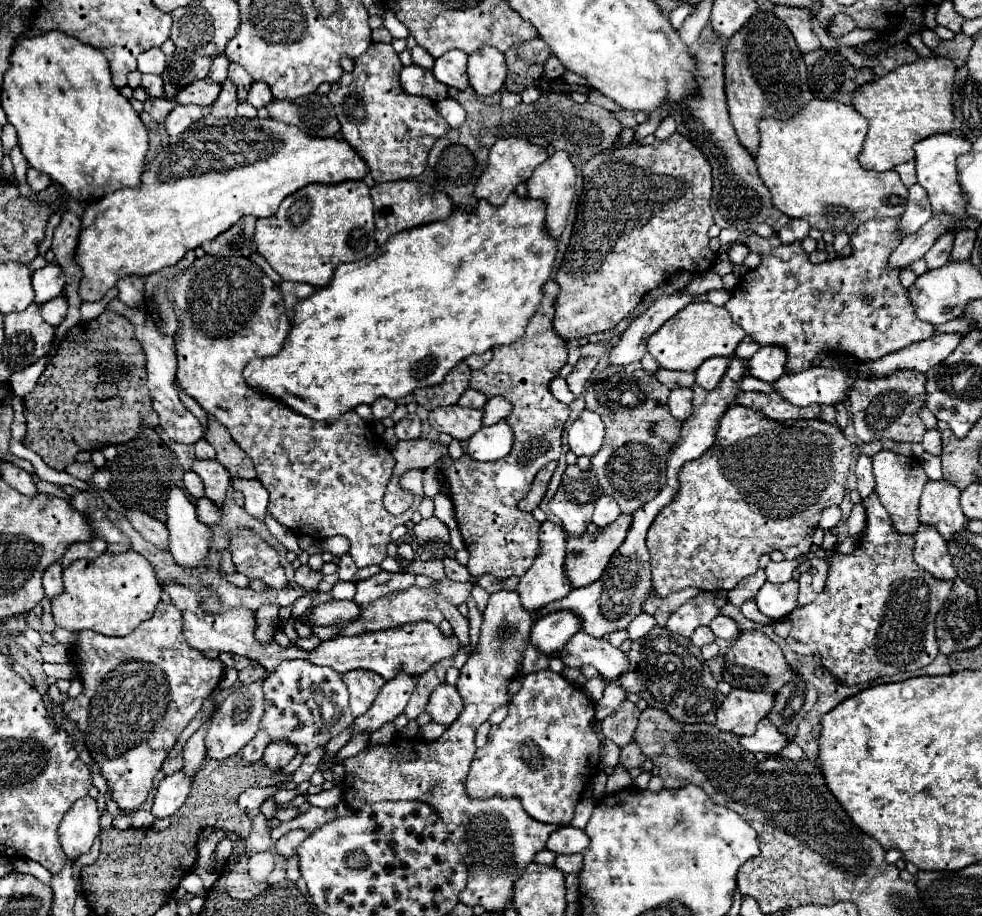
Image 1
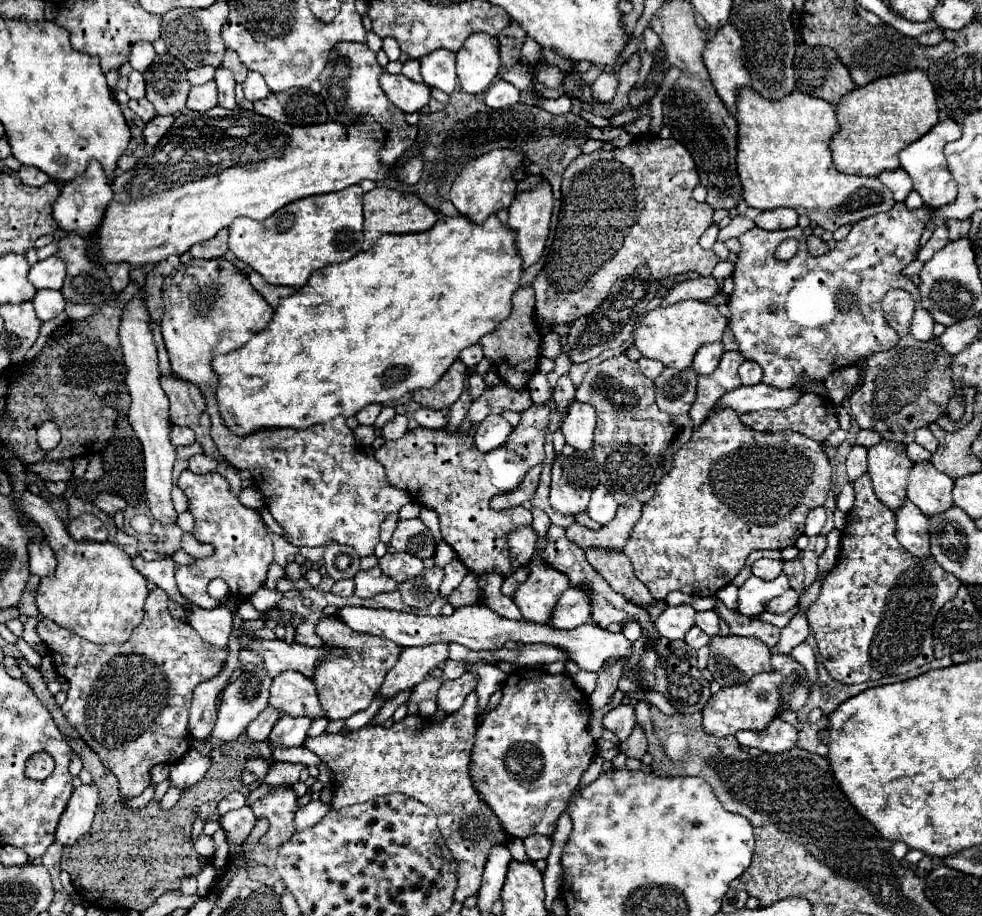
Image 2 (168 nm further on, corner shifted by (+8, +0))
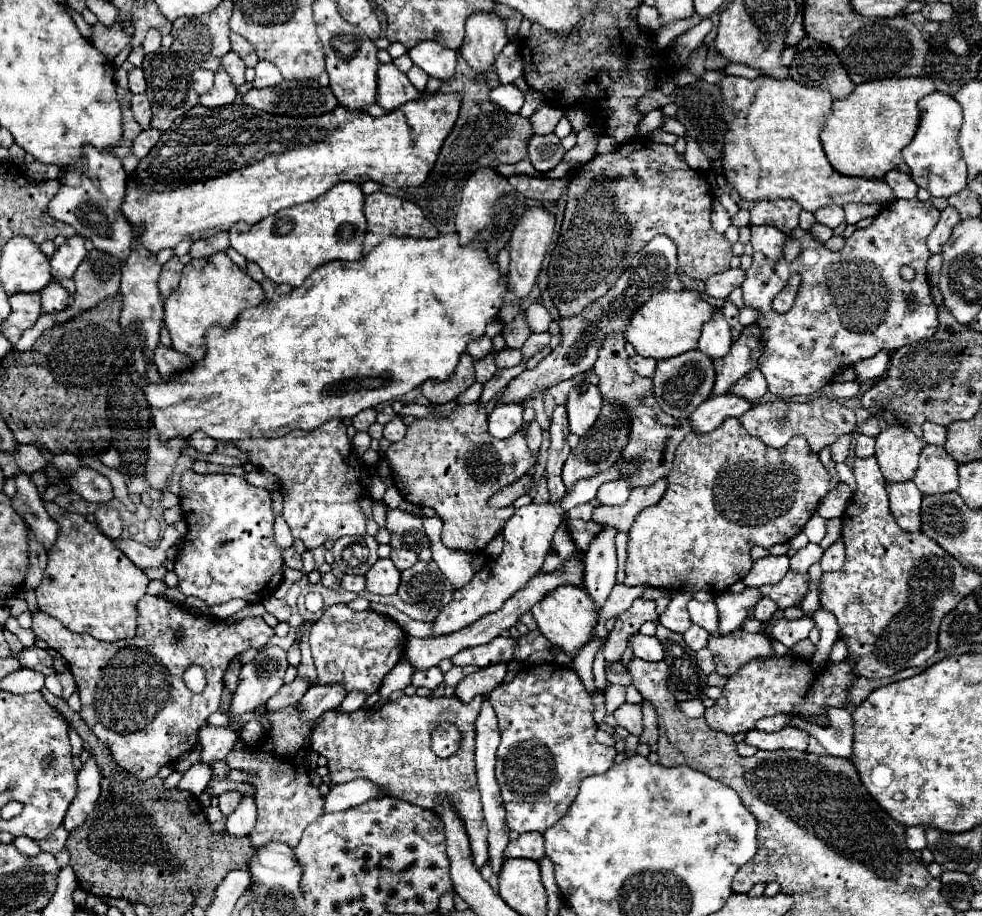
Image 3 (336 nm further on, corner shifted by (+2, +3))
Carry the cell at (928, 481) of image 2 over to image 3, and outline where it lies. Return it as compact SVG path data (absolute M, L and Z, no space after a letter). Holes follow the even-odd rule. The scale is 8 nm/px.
M925 445L919 457L919 469L913 483L923 495L939 495L957 491L957 463L943 447Z

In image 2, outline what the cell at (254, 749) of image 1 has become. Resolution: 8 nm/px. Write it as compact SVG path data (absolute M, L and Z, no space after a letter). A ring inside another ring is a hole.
M265 708L247 728L247 736L251 740L265 740L273 728L273 724L279 720L281 712L273 710L273 708Z

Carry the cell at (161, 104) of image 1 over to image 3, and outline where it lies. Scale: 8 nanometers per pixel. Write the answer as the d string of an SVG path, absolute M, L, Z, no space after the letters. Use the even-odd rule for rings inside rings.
M133 95L131 97L131 111L143 129L151 127L151 103L149 103L147 95Z

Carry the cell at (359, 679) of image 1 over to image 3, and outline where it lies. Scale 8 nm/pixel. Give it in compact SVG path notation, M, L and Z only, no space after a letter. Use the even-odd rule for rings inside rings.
M331 605L311 627L309 645L317 667L317 685L341 685L347 693L363 691L373 695L379 691L385 675L403 659L407 635L389 617L375 611L353 611L347 605ZM373 633L393 633L393 647L385 637Z

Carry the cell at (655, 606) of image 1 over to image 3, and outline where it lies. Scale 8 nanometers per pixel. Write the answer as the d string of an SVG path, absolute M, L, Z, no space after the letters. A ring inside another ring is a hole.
M571 519L571 529L573 529L573 537L575 537L575 543L579 545L579 549L583 549L583 553L589 549L591 541L603 531L599 525L595 525L593 521L573 521Z

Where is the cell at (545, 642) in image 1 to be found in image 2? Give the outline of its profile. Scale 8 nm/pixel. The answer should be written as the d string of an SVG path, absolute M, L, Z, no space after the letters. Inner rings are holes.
M569 586L565 590L565 594L559 598L549 626L561 628L561 630L571 630L571 628L577 628L577 626L589 622L591 612L593 610L589 608L589 596L585 596L585 592L581 592L577 588Z

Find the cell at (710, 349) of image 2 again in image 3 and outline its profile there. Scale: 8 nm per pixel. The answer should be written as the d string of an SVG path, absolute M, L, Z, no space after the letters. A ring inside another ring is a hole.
M715 309L715 317L703 325L703 333L699 339L699 351L711 359L721 359L731 347L731 333L725 317L719 309Z

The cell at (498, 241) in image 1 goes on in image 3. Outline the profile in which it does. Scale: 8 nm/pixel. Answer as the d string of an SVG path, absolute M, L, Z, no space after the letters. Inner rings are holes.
M457 233L437 235L435 239L415 239L415 237L391 235L359 261L331 261L331 263L317 267L311 273L311 277L307 277L307 281L301 287L293 289L289 295L263 301L259 307L241 313L237 323L231 329L221 329L221 327L209 329L207 337L205 337L207 339L205 359L201 363L197 363L195 369L191 369L191 373L181 373L179 377L163 379L161 383L153 383L145 389L145 397L151 407L153 423L159 431L161 439L171 439L171 437L185 437L187 439L193 431L201 429L209 437L229 443L235 439L249 439L249 437L283 437L285 433L289 433L293 429L313 431L329 419L355 417L359 411L363 411L367 407L377 407L379 403L385 403L391 399L397 399L429 379L447 381L447 377L453 373L459 357L465 353L467 345L471 341L479 339L481 335L485 335L485 327L497 317L507 291L509 291L507 275L503 275L499 271L497 261L493 261L489 257L487 245L481 239L479 241L473 239L471 243L461 245Z

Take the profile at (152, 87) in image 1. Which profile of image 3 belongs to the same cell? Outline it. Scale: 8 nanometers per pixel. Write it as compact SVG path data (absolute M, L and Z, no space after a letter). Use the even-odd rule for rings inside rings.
M133 69L133 71L129 73L129 91L131 91L131 93L145 93L143 69Z

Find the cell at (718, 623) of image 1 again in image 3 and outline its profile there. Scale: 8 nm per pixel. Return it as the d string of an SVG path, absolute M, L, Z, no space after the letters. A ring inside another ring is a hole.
M691 599L689 601L689 615L695 625L703 627L709 633L715 633L719 629L719 611L713 601L699 603L699 601Z

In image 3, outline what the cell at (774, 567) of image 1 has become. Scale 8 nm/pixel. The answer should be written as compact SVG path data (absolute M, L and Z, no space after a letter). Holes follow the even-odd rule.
M769 555L763 557L759 561L755 561L755 565L751 567L751 571L745 575L743 583L745 585L769 585L769 583L777 583L785 577L785 573L789 571L789 557L781 555Z

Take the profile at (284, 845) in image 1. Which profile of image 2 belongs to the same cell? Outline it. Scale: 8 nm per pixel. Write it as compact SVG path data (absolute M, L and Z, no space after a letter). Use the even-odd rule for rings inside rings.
M311 800L307 806L299 808L299 812L295 814L295 826L297 826L297 830L315 826L329 810L331 810L331 806L325 804L323 800Z

